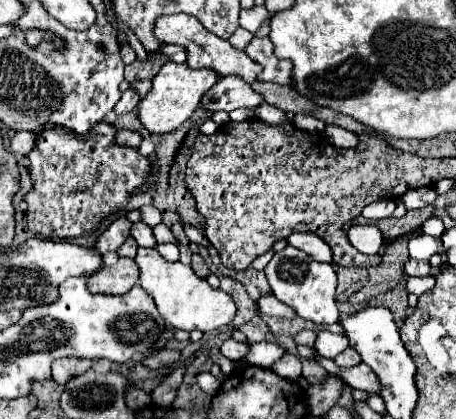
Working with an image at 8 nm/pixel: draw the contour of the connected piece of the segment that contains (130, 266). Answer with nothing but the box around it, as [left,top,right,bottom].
[88,257,138,295]

